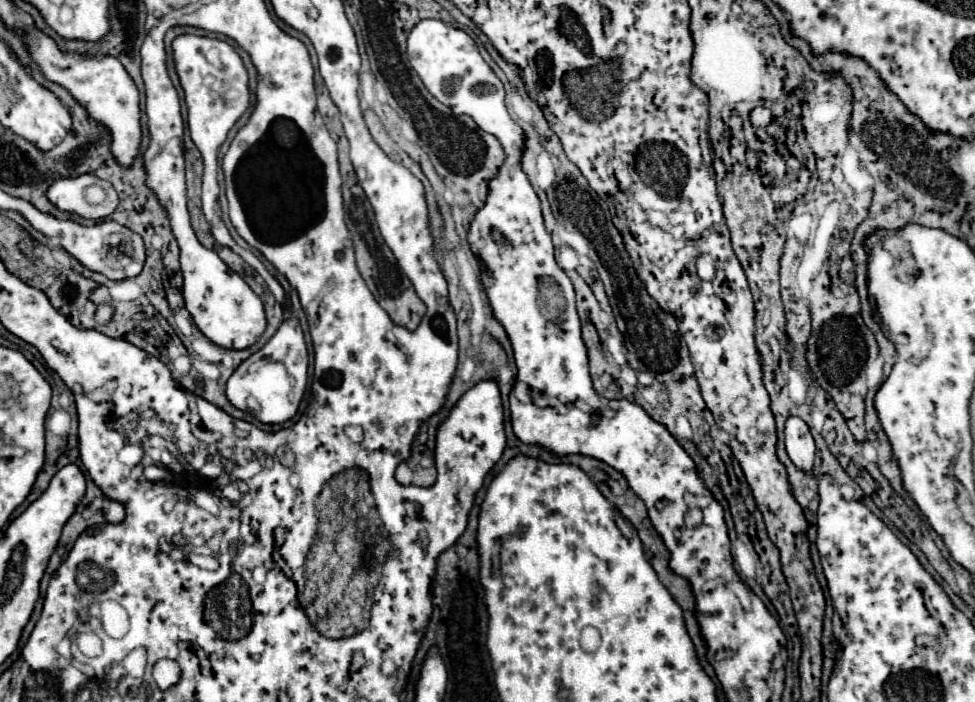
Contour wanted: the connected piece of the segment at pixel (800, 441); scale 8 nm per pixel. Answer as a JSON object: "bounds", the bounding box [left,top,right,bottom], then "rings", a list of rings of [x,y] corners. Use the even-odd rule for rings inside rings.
{"bounds":[784,417,816,471],"rings":[[[790,417],[786,421],[784,433],[786,433],[786,451],[792,463],[802,471],[810,471],[814,465],[816,447],[808,425],[800,417]]]}

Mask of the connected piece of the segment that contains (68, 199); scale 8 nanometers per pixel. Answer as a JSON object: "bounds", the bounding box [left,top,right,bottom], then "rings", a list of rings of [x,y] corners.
{"bounds":[48,175,94,219],"rings":[[[82,175],[76,179],[58,179],[48,189],[48,197],[62,211],[72,211],[86,219],[94,219],[94,211],[90,211],[90,203],[84,197],[84,189],[88,185],[92,185],[90,179],[94,179],[94,177]]]}

